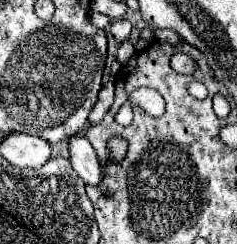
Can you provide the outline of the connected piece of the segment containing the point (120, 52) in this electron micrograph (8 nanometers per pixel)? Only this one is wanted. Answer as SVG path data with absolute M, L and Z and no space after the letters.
M126 40L122 42L117 50L117 60L123 66L133 55L135 55L136 49L134 45L129 41Z

